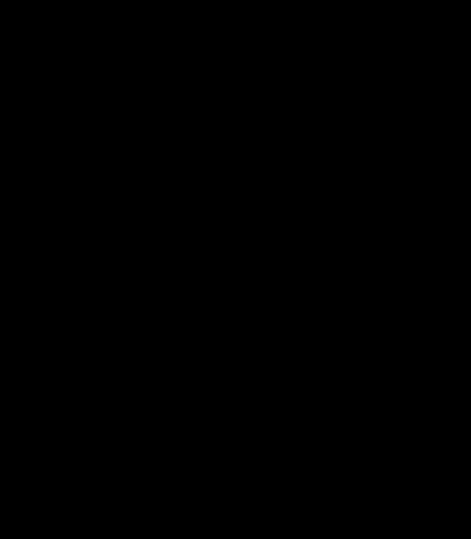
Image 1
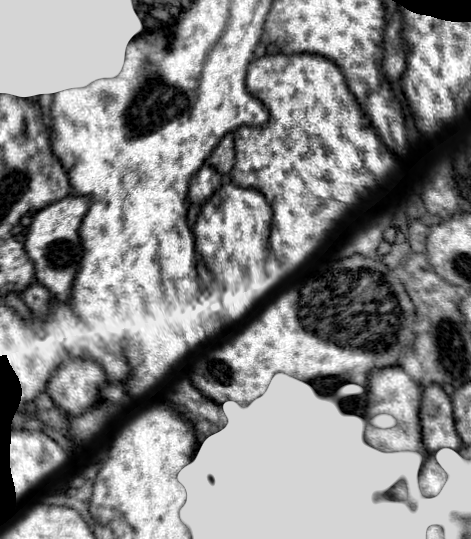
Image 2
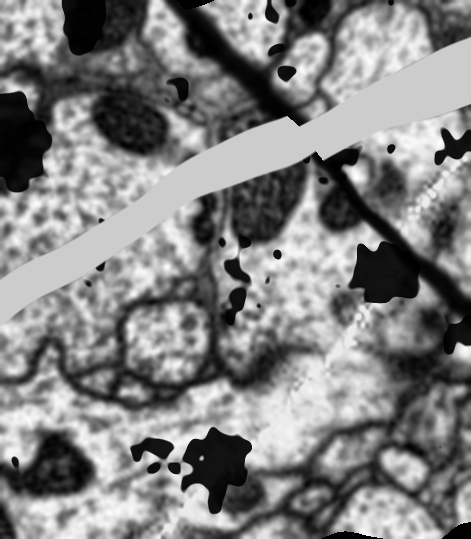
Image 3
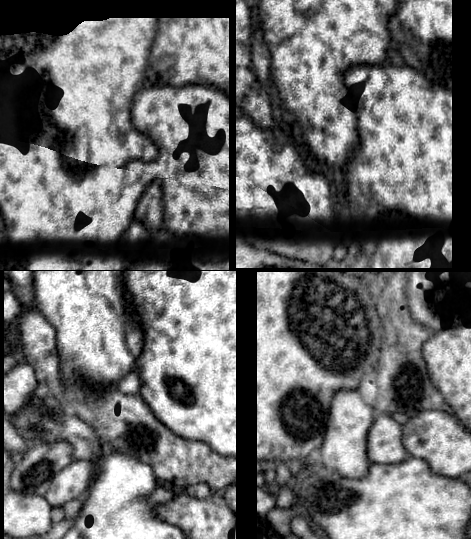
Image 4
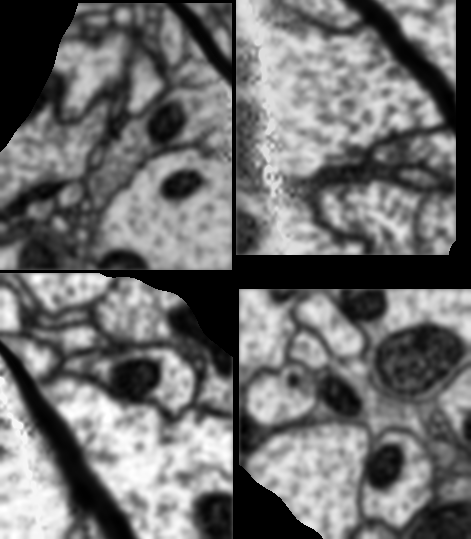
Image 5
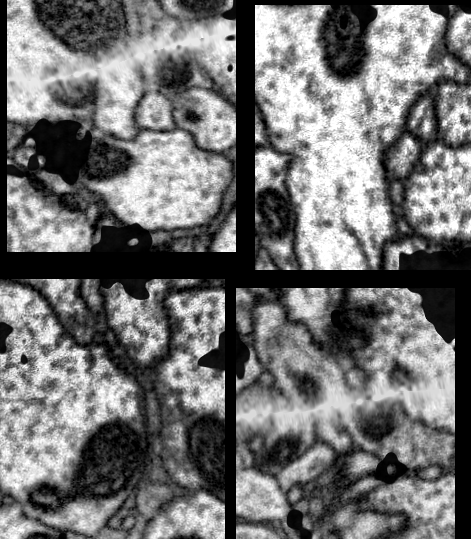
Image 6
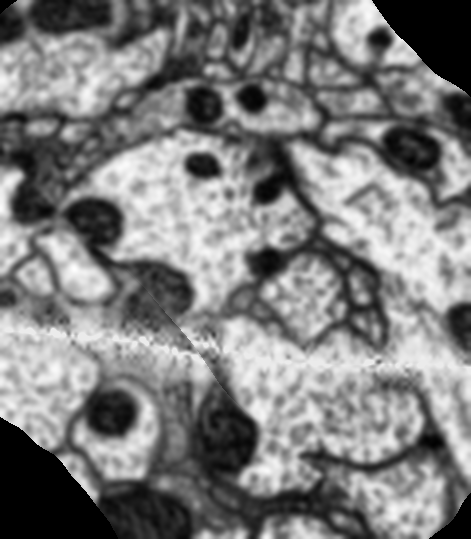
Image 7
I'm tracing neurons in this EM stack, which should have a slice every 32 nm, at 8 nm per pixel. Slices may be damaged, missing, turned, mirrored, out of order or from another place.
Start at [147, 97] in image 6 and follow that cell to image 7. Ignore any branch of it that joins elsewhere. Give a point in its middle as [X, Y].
[34, 275]

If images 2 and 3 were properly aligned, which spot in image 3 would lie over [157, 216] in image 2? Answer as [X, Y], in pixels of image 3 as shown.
[173, 428]

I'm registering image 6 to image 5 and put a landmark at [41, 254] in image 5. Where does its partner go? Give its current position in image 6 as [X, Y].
[94, 161]

